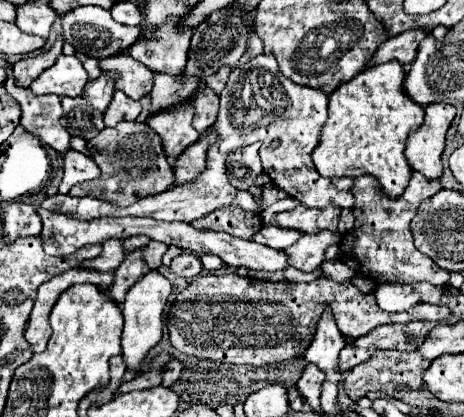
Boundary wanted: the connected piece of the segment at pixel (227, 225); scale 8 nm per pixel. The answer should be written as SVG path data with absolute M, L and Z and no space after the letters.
M224 206L192 222L192 226L200 230L220 230L250 240L262 228L262 218L258 212L248 212L236 206Z

